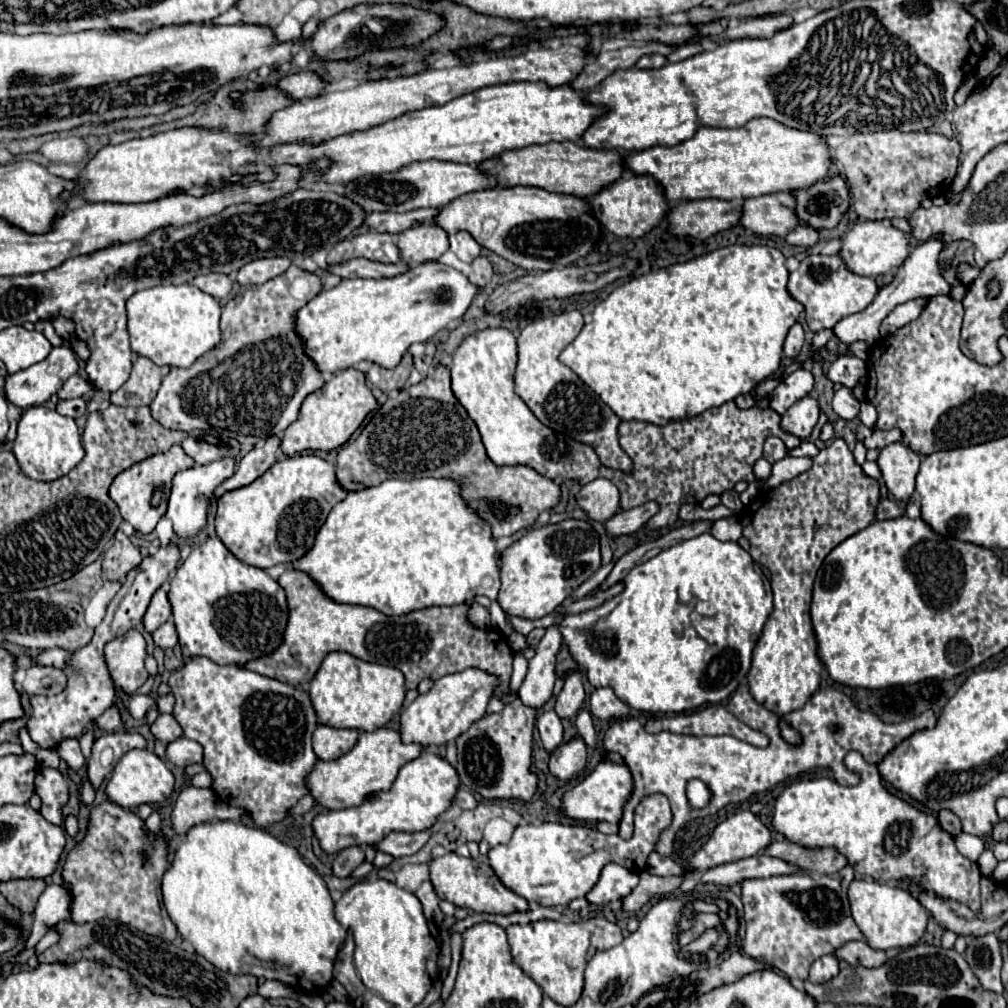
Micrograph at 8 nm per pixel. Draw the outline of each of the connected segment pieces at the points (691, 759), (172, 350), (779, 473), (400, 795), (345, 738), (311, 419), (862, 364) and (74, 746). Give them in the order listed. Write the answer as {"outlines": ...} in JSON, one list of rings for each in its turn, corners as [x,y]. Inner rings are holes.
{"outlines":[[[[740,685],[727,703],[728,710],[748,727],[770,733],[770,745],[760,749],[752,747],[740,739],[734,739],[732,735],[718,735],[718,737],[694,737],[694,735],[676,735],[670,731],[660,733],[648,733],[644,725],[638,719],[622,719],[610,725],[610,729],[604,735],[604,749],[608,753],[622,755],[624,763],[628,765],[632,773],[632,795],[628,797],[620,821],[618,835],[624,839],[630,839],[634,833],[634,807],[644,795],[650,793],[664,793],[672,807],[672,825],[668,831],[660,835],[658,853],[664,857],[670,857],[674,853],[676,845],[676,833],[682,831],[690,821],[698,817],[716,815],[720,809],[724,809],[728,803],[746,801],[750,795],[766,791],[790,777],[796,777],[804,771],[810,771],[814,767],[830,767],[836,781],[840,785],[856,785],[860,777],[856,773],[850,773],[844,767],[844,755],[848,751],[858,751],[864,755],[868,763],[880,763],[896,745],[900,745],[904,739],[914,735],[916,731],[930,729],[938,723],[938,717],[934,711],[924,711],[918,717],[912,717],[908,721],[902,721],[898,725],[884,723],[876,713],[872,711],[860,711],[854,701],[842,693],[840,689],[826,687],[818,689],[808,703],[788,713],[784,719],[796,727],[802,735],[800,747],[790,747],[782,737],[778,729],[778,717],[756,703],[756,699],[750,695],[746,685]],[[690,779],[702,779],[706,787],[710,789],[712,797],[710,803],[704,809],[696,809],[688,803],[686,797],[686,783]]],[[[192,283],[184,285],[160,285],[152,289],[142,289],[134,293],[128,299],[128,333],[132,351],[136,355],[148,357],[156,365],[168,365],[168,367],[190,367],[200,355],[208,353],[220,343],[220,305],[214,297],[202,293]]],[[[785,457],[772,466],[772,471],[768,479],[760,479],[760,487],[766,487],[766,489],[776,489],[780,487],[782,483],[798,477],[800,473],[808,471],[808,467],[812,465],[812,459],[810,457]]],[[[424,751],[418,759],[406,763],[392,789],[380,791],[372,797],[368,797],[362,805],[342,809],[342,811],[328,811],[320,813],[314,819],[314,833],[326,853],[336,853],[350,845],[370,845],[390,831],[426,831],[430,829],[442,813],[446,813],[458,793],[460,777],[456,769],[438,753]]],[[[318,725],[312,735],[314,753],[322,761],[338,759],[340,755],[344,755],[354,747],[356,739],[358,739],[356,729],[336,729],[330,725]]],[[[342,369],[322,389],[310,393],[304,399],[304,403],[300,407],[300,415],[284,431],[280,447],[288,457],[292,457],[300,451],[306,451],[306,449],[312,449],[312,451],[338,449],[362,425],[366,415],[376,409],[378,409],[378,403],[376,403],[372,391],[364,383],[364,373],[358,369]]],[[[852,353],[838,355],[838,359],[832,361],[832,365],[826,373],[826,377],[832,383],[842,383],[848,389],[852,389],[864,375],[866,375],[866,361],[858,359]]],[[[66,739],[66,741],[62,741],[62,743],[56,747],[56,751],[58,751],[60,759],[64,759],[64,761],[68,763],[68,767],[72,767],[72,769],[80,769],[80,767],[86,763],[86,759],[84,759],[82,753],[80,753],[78,739]]]]}

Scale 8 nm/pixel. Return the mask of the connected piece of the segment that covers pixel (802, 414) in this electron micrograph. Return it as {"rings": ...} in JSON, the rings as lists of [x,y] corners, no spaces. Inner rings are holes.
{"rings":[[[802,397],[782,415],[782,427],[784,427],[784,431],[796,435],[798,439],[806,439],[806,437],[810,437],[816,421],[818,421],[818,415],[820,415],[818,399]]]}

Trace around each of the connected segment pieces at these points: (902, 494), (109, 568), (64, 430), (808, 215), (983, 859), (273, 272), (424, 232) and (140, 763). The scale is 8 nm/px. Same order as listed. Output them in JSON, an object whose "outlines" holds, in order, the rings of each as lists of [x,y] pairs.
{"outlines":[[[[892,443],[884,447],[878,457],[884,483],[900,503],[906,503],[916,489],[920,461],[920,455],[904,443]]],[[[116,531],[114,543],[104,553],[102,561],[102,579],[104,581],[124,581],[128,571],[138,567],[142,561],[140,549],[132,545],[132,541],[122,533]]],[[[42,405],[30,407],[22,413],[12,451],[24,475],[36,481],[60,479],[84,459],[84,445],[76,421],[72,417],[60,415],[56,409],[46,409]]],[[[840,173],[790,193],[796,199],[796,217],[816,231],[836,229],[854,205],[852,187]]],[[[984,851],[984,853],[980,855],[980,859],[978,859],[978,867],[980,867],[982,875],[992,875],[992,871],[996,869],[996,865],[998,865],[998,861],[996,861],[996,857],[992,855],[992,851]]],[[[272,257],[272,259],[256,259],[248,265],[244,265],[238,271],[238,283],[240,285],[260,285],[266,283],[278,275],[282,275],[290,267],[288,257]]],[[[422,223],[400,233],[398,249],[408,265],[420,265],[428,259],[440,259],[448,251],[448,235],[434,223]]],[[[132,749],[114,767],[114,775],[106,787],[106,793],[108,799],[120,807],[138,807],[142,803],[154,805],[154,803],[164,803],[172,795],[174,783],[176,783],[174,773],[168,769],[164,759],[160,759],[156,753],[146,749]]]]}

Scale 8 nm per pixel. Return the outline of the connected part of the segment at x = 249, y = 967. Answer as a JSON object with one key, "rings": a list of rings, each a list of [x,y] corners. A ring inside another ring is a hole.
{"rings":[[[212,821],[212,823],[198,823],[194,825],[188,833],[186,833],[186,839],[184,843],[176,849],[174,853],[174,861],[170,865],[170,869],[164,873],[164,879],[162,879],[162,893],[164,893],[164,907],[172,919],[172,923],[178,927],[178,933],[190,941],[196,949],[198,955],[206,957],[210,963],[214,963],[216,967],[220,967],[222,971],[228,971],[228,973],[254,973],[258,977],[268,977],[268,979],[278,979],[286,985],[290,985],[292,989],[296,991],[302,991],[302,993],[324,993],[328,983],[332,981],[332,967],[334,967],[334,959],[336,959],[336,953],[338,949],[342,947],[344,939],[346,939],[346,931],[342,929],[342,925],[336,921],[334,917],[334,901],[330,905],[330,893],[328,893],[328,887],[324,883],[324,879],[312,869],[308,867],[298,851],[294,847],[288,847],[284,843],[280,843],[276,837],[272,837],[266,829],[260,829],[260,827],[248,827],[244,823],[236,823],[236,821]],[[256,959],[260,961],[266,961],[266,963],[272,963],[272,965],[256,965]]]}

